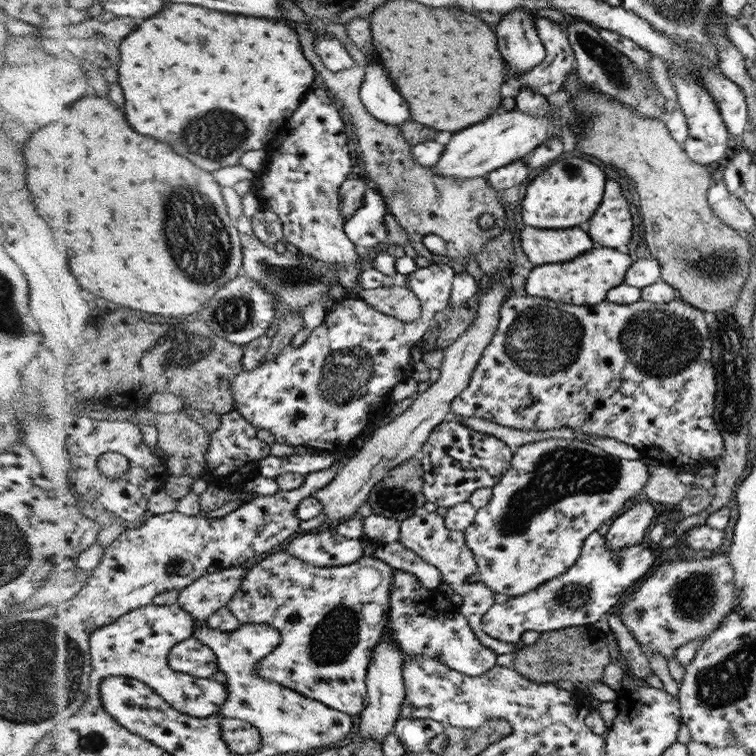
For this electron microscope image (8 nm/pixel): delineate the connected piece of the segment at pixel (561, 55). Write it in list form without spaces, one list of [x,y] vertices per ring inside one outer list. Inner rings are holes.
[[[536,18],[536,30],[539,31],[539,37],[543,39],[547,55],[540,65],[527,73],[521,74],[518,78],[508,78],[508,86],[504,96],[517,98],[524,89],[531,89],[534,93],[548,97],[564,86],[568,76],[575,69],[575,51],[572,50],[571,42],[567,36],[566,24],[554,22],[547,18]]]

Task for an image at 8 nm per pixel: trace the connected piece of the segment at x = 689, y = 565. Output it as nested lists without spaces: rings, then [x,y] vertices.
[[[718,554],[703,560],[680,561],[671,555],[662,558],[660,564],[650,570],[645,578],[640,580],[632,590],[626,594],[625,602],[619,607],[616,615],[622,623],[635,635],[636,641],[644,649],[648,657],[653,653],[662,654],[666,660],[676,658],[678,648],[692,639],[703,640],[719,628],[731,610],[734,610],[736,594],[734,584],[734,567],[731,566],[727,554]]]

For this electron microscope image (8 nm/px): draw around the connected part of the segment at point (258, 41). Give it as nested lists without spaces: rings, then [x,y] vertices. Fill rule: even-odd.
[[[171,2],[158,16],[145,19],[119,48],[124,62],[118,70],[128,98],[128,120],[142,134],[170,142],[180,154],[210,172],[241,164],[247,152],[267,149],[278,139],[307,94],[318,84],[318,73],[314,64],[304,58],[299,32],[294,30],[296,27],[285,18],[254,18]],[[216,124],[224,124],[224,130],[218,130]]]

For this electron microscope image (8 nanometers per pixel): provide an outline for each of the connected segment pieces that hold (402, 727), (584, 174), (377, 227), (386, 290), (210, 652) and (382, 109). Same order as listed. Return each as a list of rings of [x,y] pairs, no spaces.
[[[402,718],[394,725],[394,735],[406,746],[406,754],[426,751],[431,740],[443,730],[444,724],[432,719]]]
[[[580,158],[560,160],[539,173],[528,184],[521,209],[524,224],[540,228],[556,228],[556,230],[580,226],[582,222],[588,222],[590,216],[600,206],[604,184],[606,176],[596,164]]]
[[[371,184],[365,188],[360,208],[347,218],[344,229],[353,243],[360,248],[375,247],[382,242],[388,243],[388,233],[384,224],[387,202]]]
[[[382,286],[363,289],[358,294],[376,310],[402,321],[414,321],[421,315],[418,290],[412,286]]]
[[[195,636],[172,649],[171,665],[176,671],[212,679],[220,667],[215,650]]]
[[[368,64],[359,89],[359,98],[369,114],[391,126],[408,120],[408,104],[396,90],[390,74],[380,64]]]

